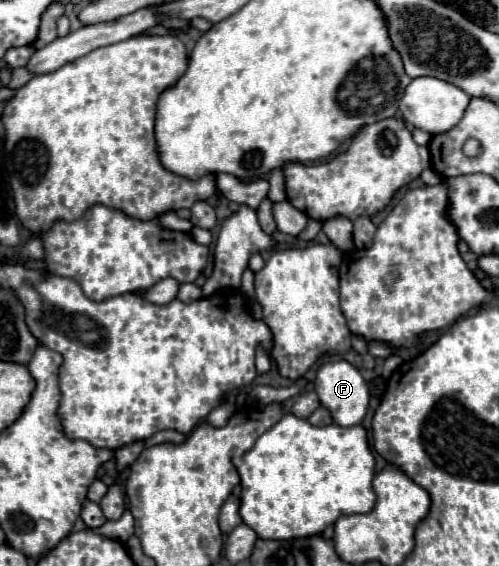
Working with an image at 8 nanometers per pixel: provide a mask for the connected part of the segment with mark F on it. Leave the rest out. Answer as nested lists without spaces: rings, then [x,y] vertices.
[[[346,360],[324,362],[316,370],[314,390],[316,390],[322,406],[326,406],[332,412],[332,418],[336,424],[354,426],[354,424],[362,422],[366,408],[368,408],[368,400],[370,400],[370,390],[368,390],[368,382],[360,376],[360,372],[350,362],[346,362]]]

